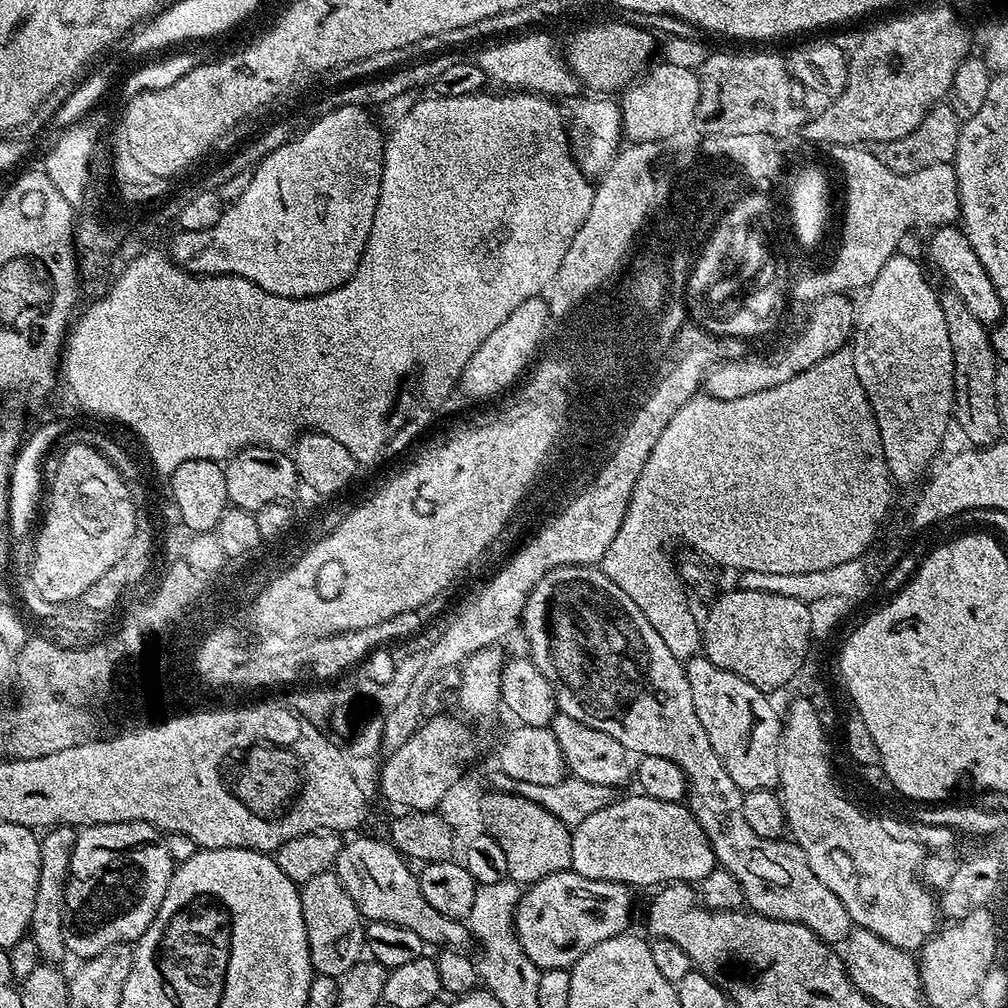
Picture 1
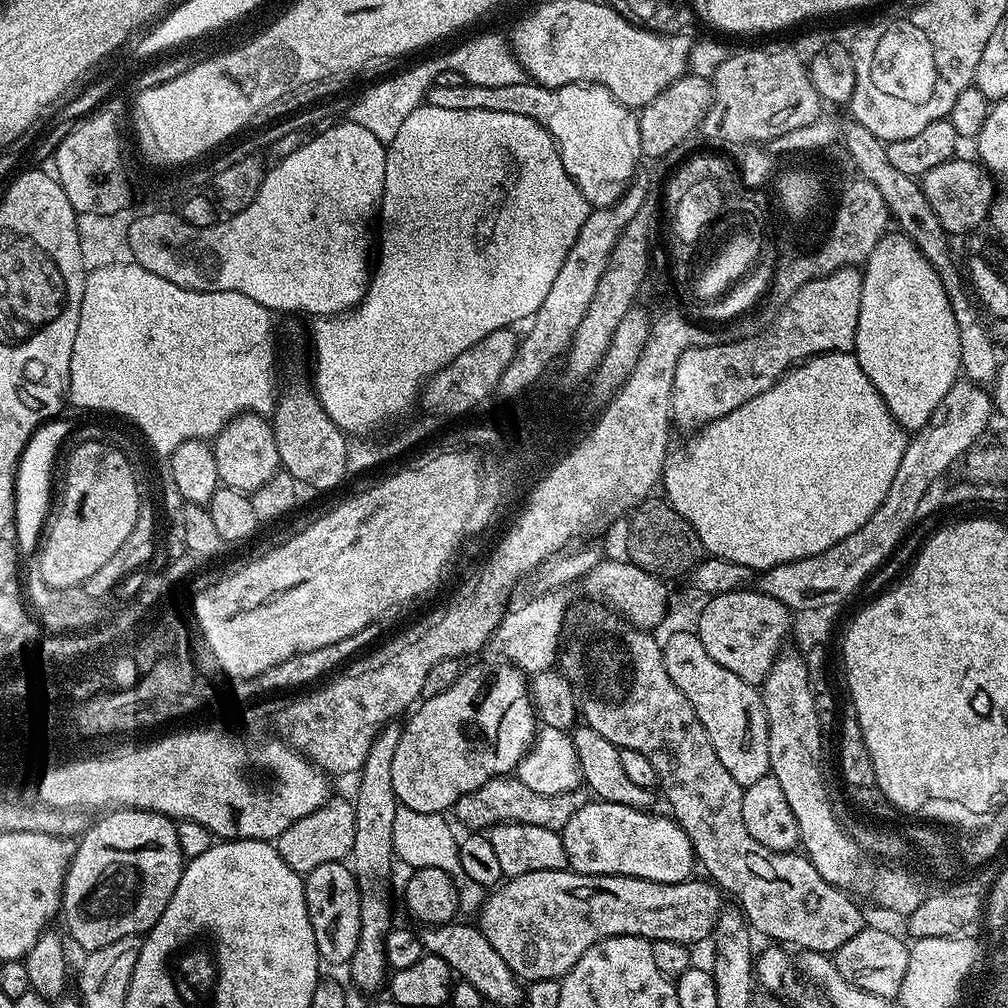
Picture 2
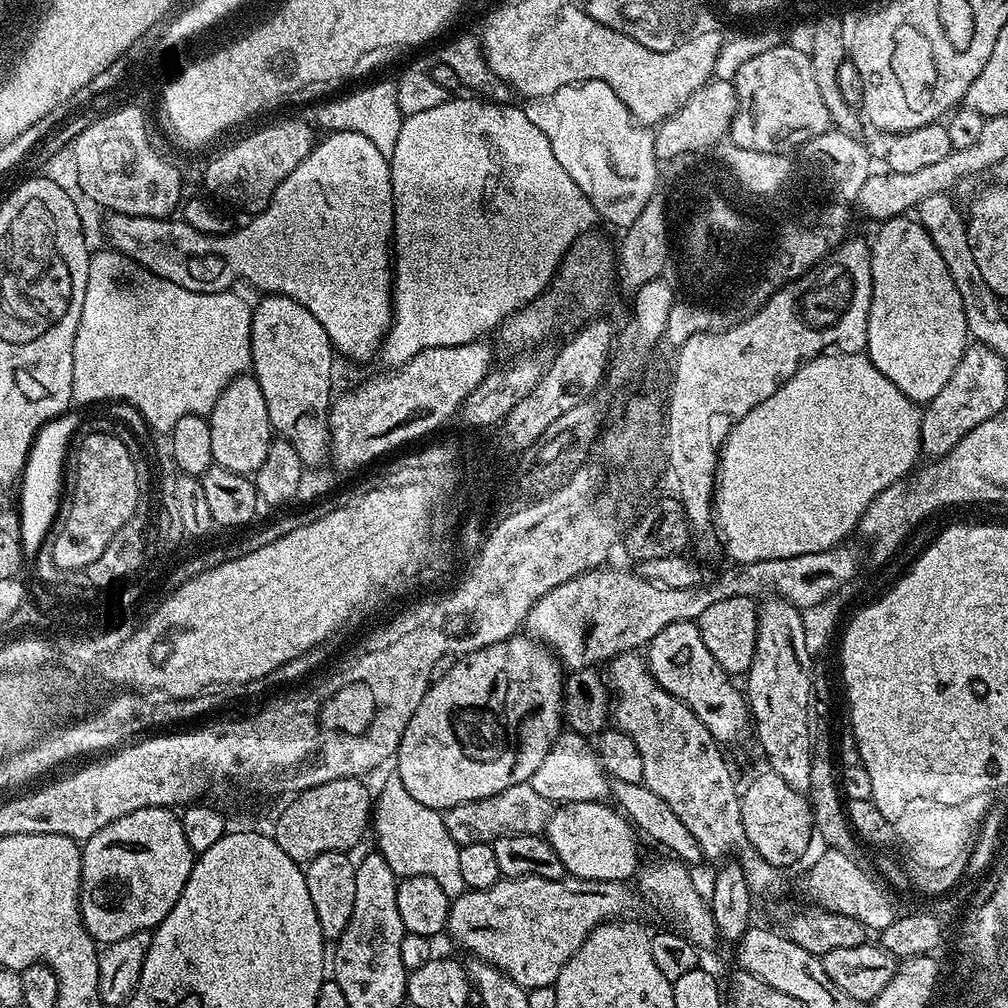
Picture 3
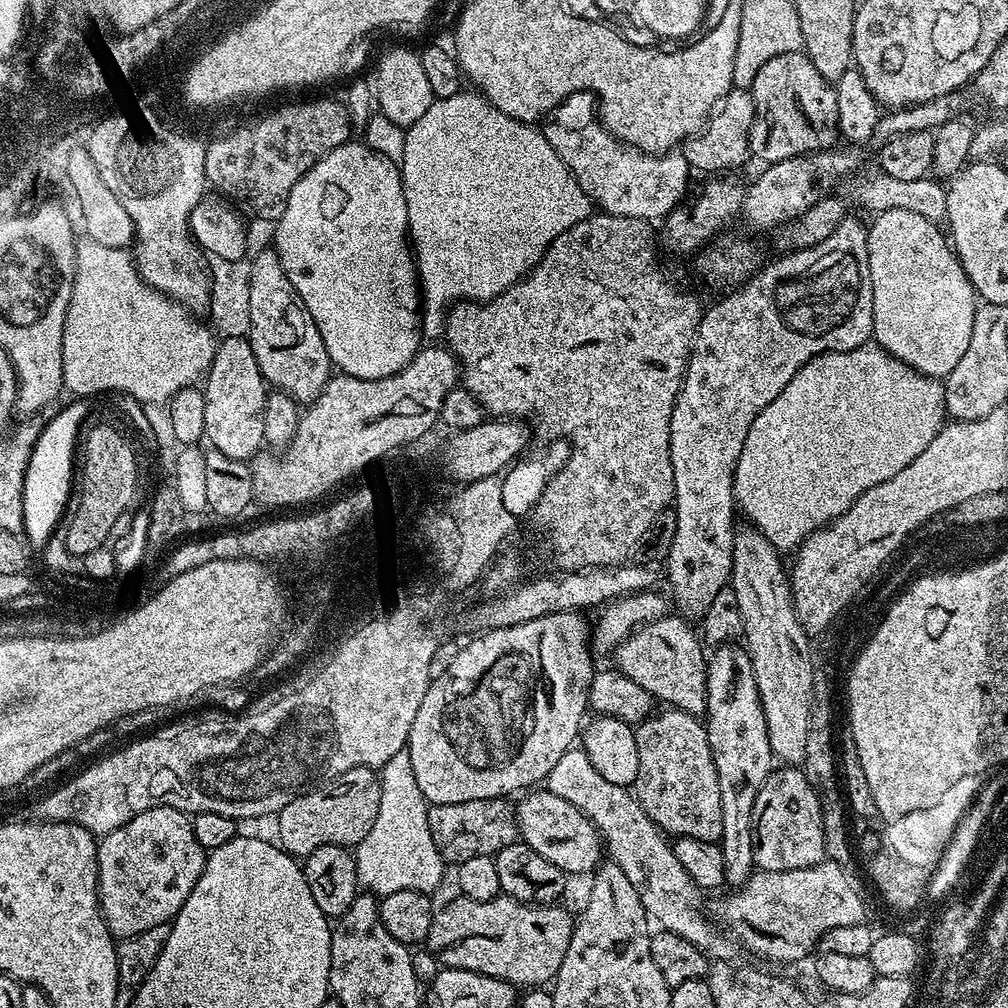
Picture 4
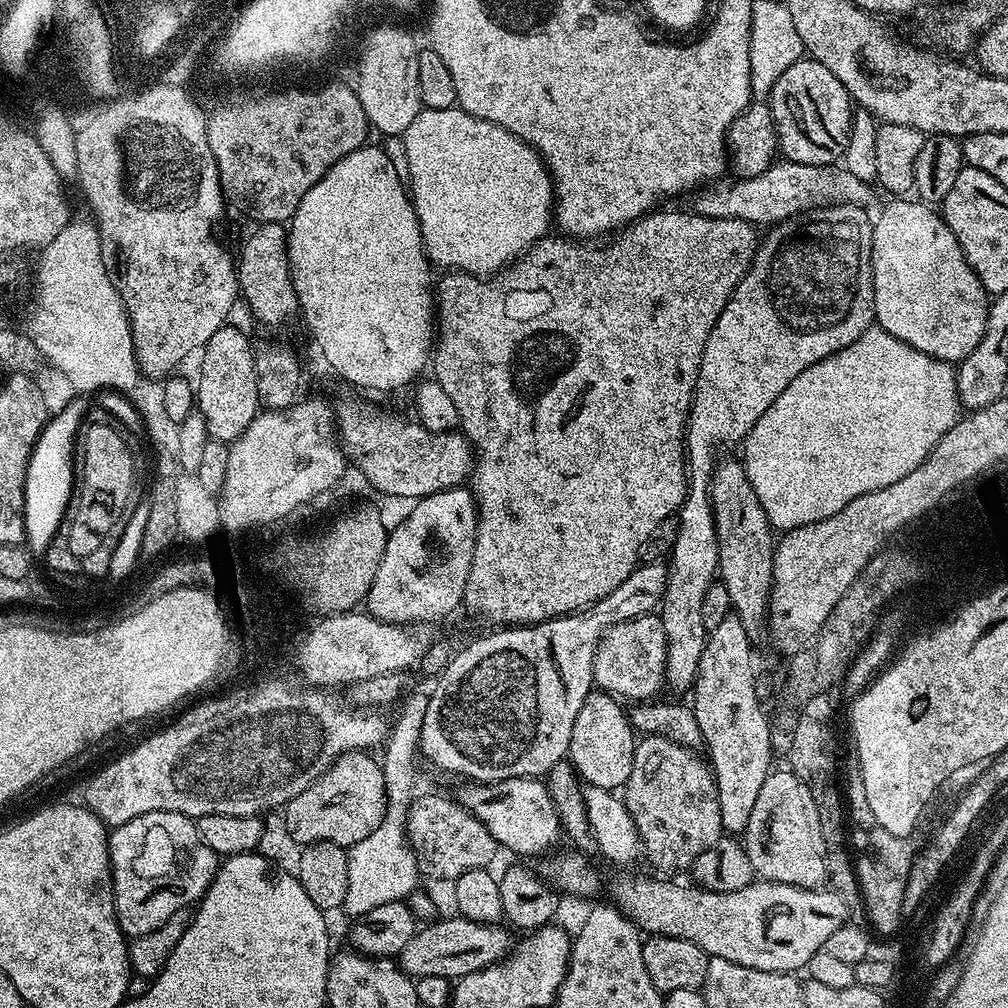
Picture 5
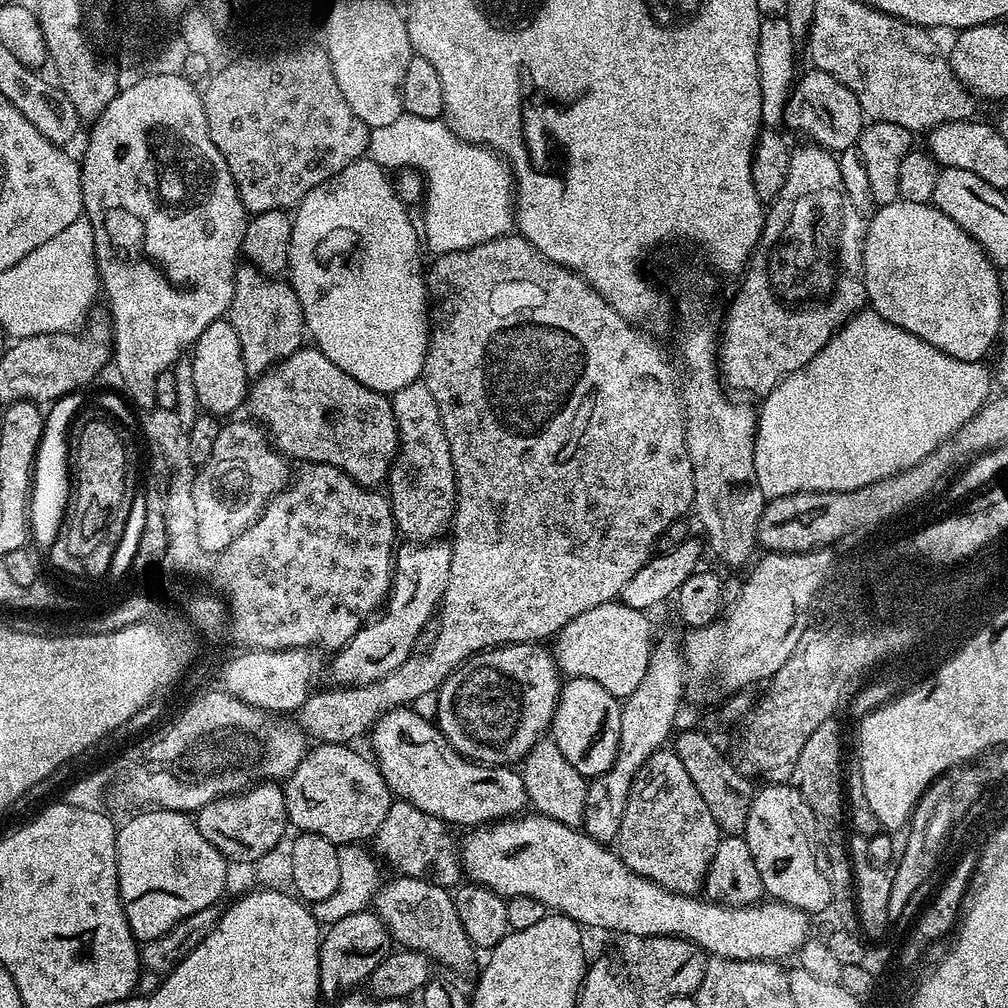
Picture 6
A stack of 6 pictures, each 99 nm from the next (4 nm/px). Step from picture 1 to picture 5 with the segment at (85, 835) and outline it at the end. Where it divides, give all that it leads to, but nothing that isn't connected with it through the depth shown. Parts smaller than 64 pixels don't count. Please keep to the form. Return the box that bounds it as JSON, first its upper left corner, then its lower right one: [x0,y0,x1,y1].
[108,812,218,938]

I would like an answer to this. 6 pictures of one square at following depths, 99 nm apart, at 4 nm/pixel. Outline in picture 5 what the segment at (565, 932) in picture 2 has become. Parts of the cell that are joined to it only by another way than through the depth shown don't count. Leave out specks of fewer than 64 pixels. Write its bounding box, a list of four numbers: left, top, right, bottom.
[398,914,510,982]

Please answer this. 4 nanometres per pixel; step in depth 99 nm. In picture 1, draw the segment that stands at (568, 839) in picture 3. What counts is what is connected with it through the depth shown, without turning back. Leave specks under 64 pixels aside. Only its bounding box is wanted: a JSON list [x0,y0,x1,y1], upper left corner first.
[571,794,718,888]

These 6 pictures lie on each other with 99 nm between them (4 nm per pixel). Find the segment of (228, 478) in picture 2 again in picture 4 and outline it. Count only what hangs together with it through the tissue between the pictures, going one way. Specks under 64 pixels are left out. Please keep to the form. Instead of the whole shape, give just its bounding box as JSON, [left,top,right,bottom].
[202,337,266,461]

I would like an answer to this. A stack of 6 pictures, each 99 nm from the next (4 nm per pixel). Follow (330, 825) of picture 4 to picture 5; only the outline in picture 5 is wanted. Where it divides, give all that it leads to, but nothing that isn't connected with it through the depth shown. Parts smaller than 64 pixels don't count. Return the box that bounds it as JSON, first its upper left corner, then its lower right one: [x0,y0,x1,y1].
[284,751,388,846]

